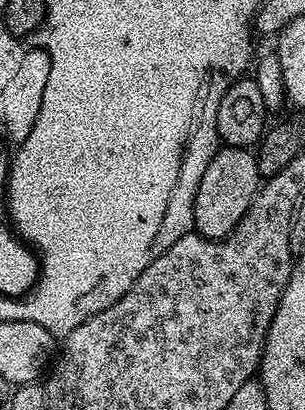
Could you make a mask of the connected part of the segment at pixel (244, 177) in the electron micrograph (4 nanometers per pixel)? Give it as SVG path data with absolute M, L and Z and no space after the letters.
M220 147L215 157L205 166L195 195L195 227L207 240L224 240L245 218L245 210L261 187L256 153L246 148Z

